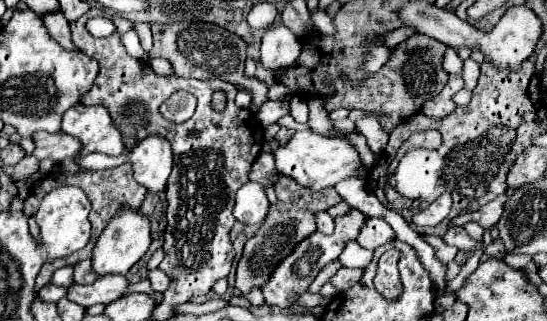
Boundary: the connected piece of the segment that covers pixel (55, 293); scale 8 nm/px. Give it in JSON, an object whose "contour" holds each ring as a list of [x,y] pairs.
{"contour":[[[49,283],[49,285],[45,285],[43,289],[39,289],[39,297],[41,297],[43,301],[53,301],[53,303],[57,303],[59,299],[63,299],[63,297],[67,295],[67,289],[69,289],[69,287],[59,287],[59,285]]]}

